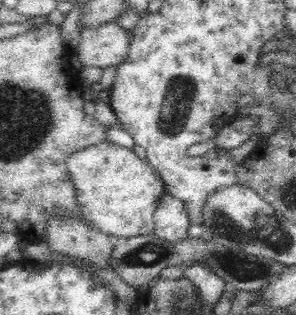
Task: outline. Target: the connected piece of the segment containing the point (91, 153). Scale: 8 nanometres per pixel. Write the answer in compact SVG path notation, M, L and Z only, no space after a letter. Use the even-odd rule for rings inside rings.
M104 139L96 145L71 153L66 163L81 214L92 227L119 238L153 233L153 215L165 187L160 174L147 160L138 158L130 148Z

